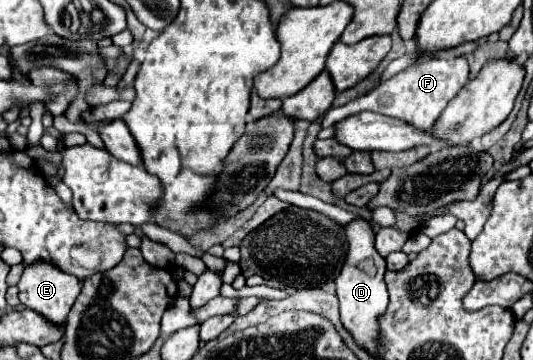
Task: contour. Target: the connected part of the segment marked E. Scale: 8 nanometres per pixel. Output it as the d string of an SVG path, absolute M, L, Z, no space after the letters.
M32 263L32 265L26 265L24 269L24 275L18 283L18 289L20 289L20 303L26 307L26 309L32 309L36 313L40 313L44 319L48 319L50 323L54 325L64 325L66 323L66 317L68 317L68 311L70 307L74 305L78 293L80 293L80 281L72 275L66 275L62 273L58 267L50 265L50 263Z

